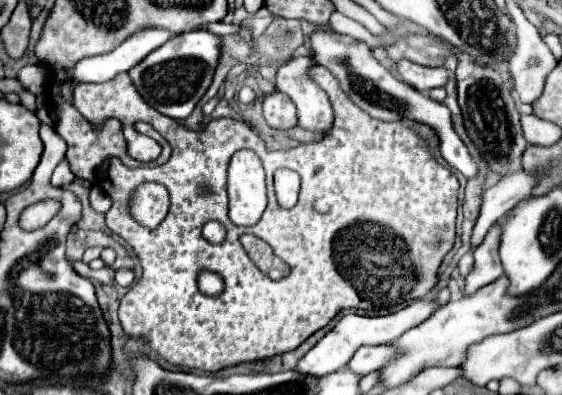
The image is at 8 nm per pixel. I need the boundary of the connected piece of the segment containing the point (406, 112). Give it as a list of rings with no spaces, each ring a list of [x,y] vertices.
[[[317,29],[311,35],[311,45],[313,45],[313,57],[319,65],[327,67],[341,83],[341,89],[371,117],[381,119],[381,121],[401,121],[401,119],[413,119],[417,123],[429,125],[437,137],[439,137],[439,151],[441,157],[457,171],[461,171],[467,179],[477,175],[477,163],[471,159],[467,147],[455,133],[451,125],[451,111],[443,103],[437,103],[429,99],[425,93],[419,93],[411,85],[395,79],[379,61],[373,59],[371,49],[347,35],[339,35],[331,29]]]

